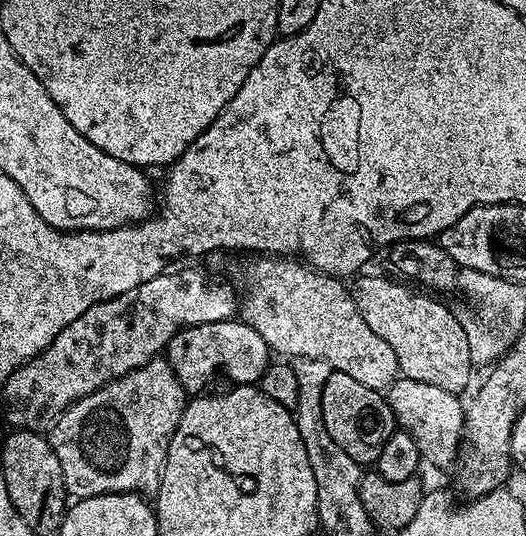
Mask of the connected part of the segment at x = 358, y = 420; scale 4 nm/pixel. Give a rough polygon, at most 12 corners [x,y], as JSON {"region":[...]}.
{"region":[[332,372],[322,420],[355,462],[398,429],[387,397]]}

